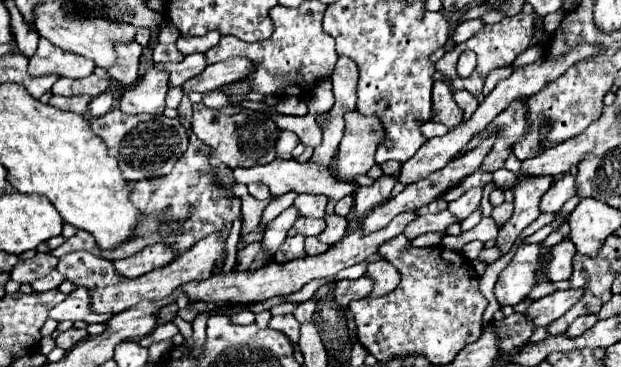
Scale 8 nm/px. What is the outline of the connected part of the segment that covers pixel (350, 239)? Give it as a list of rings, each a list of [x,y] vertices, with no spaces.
[[[407,212],[407,214],[399,214],[395,216],[393,222],[389,222],[389,226],[365,234],[363,228],[357,228],[355,232],[351,232],[349,236],[345,236],[343,240],[339,240],[339,244],[329,246],[327,252],[317,254],[317,256],[305,256],[305,258],[297,258],[285,264],[269,264],[267,268],[259,268],[255,272],[241,272],[237,268],[229,270],[229,272],[219,272],[207,280],[193,280],[191,284],[185,284],[181,290],[187,294],[189,300],[203,300],[203,302],[243,302],[243,304],[253,304],[253,302],[265,302],[273,296],[279,294],[289,294],[295,290],[301,290],[303,284],[315,280],[315,278],[333,278],[339,270],[349,268],[353,264],[365,262],[369,256],[373,256],[381,244],[385,244],[387,240],[403,234],[405,226],[415,218],[415,214]]]

